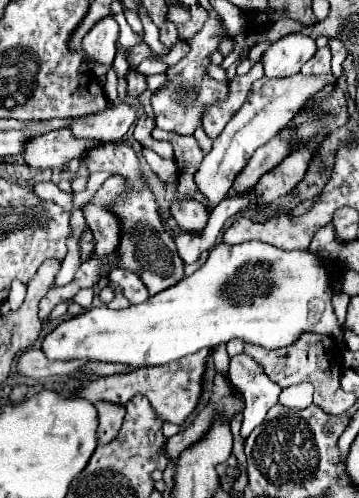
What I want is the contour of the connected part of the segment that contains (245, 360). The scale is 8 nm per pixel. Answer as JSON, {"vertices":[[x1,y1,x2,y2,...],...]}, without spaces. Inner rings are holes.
{"vertices":[[245,353,231,357,229,379,241,391,247,403,243,411,243,427,241,427,241,437,245,439,257,425,261,425,271,405,277,403,281,387,275,385,265,375,263,367,255,359,247,357]]}

